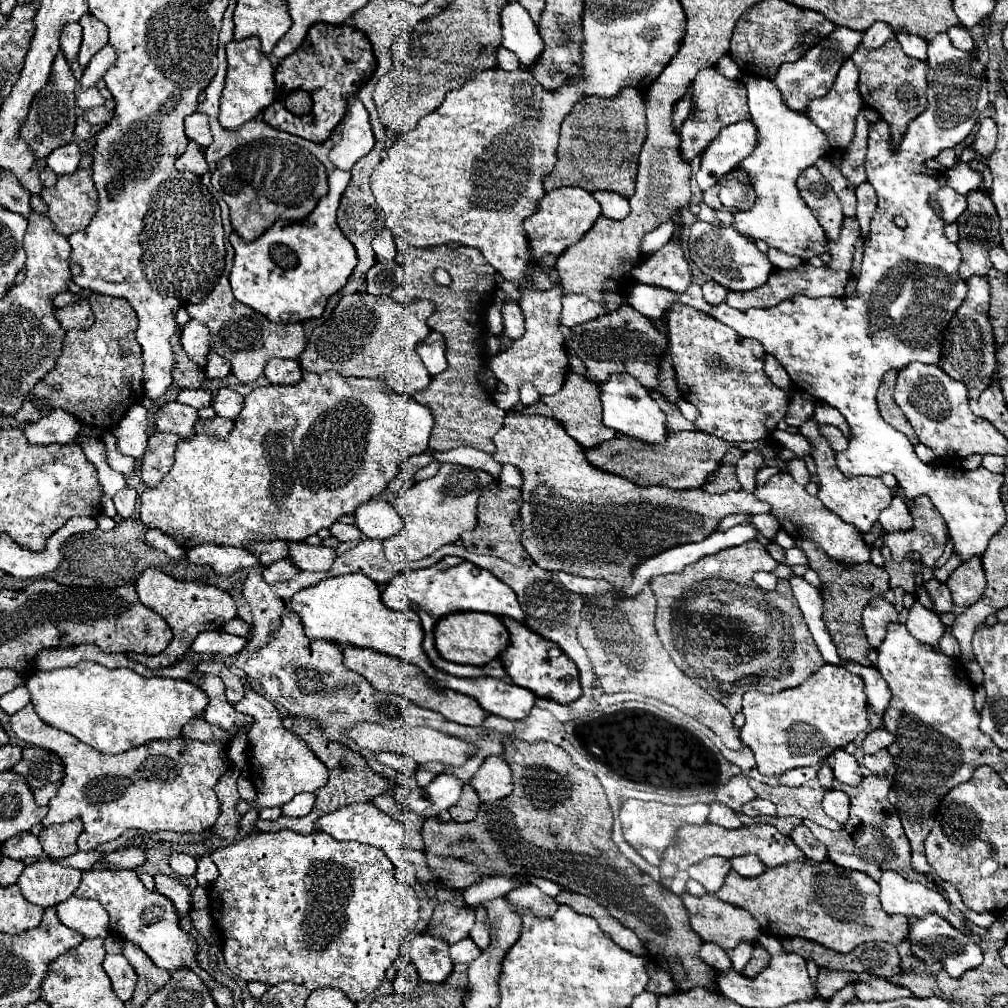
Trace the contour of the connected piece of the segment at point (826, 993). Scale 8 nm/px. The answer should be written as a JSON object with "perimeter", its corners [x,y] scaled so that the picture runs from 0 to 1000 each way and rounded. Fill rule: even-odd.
{"perimeter":[[[813,960],[813,968],[809,972],[809,980],[811,980],[814,990],[822,992],[838,976],[844,976],[848,972],[850,972],[848,964],[832,964],[832,962],[822,962],[822,960]]]}

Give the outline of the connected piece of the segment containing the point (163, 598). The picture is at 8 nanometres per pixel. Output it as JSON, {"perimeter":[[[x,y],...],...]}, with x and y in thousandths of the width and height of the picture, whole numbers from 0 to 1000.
{"perimeter":[[[146,563],[134,583],[138,589],[138,597],[150,605],[154,605],[158,611],[162,611],[162,615],[166,617],[166,621],[172,625],[172,635],[166,641],[166,645],[162,645],[156,651],[138,651],[132,649],[132,655],[148,661],[148,663],[162,663],[162,661],[170,661],[176,655],[180,655],[180,651],[188,645],[189,637],[195,633],[197,627],[203,625],[219,625],[219,621],[235,611],[235,601],[231,597],[231,593],[227,591],[227,587],[223,585],[197,585],[197,579],[201,577],[178,577],[166,569],[162,569],[160,565],[152,565]]]}

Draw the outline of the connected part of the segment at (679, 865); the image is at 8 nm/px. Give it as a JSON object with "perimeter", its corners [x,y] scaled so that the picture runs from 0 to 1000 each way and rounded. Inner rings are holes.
{"perimeter":[[[682,817],[682,819],[676,819],[676,823],[672,825],[672,837],[662,841],[662,845],[658,847],[658,853],[656,853],[658,863],[656,863],[656,867],[658,867],[658,871],[668,871],[668,867],[672,863],[682,863],[684,859],[695,855],[697,851],[715,849],[715,851],[723,853],[727,849],[737,849],[737,847],[751,847],[753,853],[761,861],[801,853],[799,847],[787,837],[787,833],[783,829],[775,827],[765,817],[745,817],[745,819],[735,819],[731,823],[721,823],[721,821],[709,819],[709,817],[697,817],[697,819]]]}

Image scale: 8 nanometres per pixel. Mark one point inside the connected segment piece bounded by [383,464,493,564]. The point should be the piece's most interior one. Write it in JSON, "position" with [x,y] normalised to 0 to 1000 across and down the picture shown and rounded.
{"position":[432,508]}

